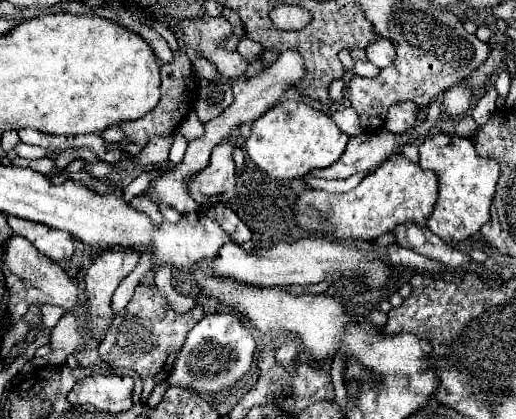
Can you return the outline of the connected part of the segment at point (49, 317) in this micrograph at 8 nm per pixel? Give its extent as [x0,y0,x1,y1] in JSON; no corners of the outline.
[42,305,64,329]

